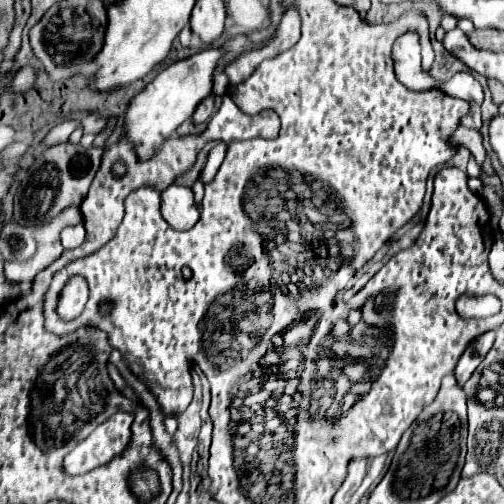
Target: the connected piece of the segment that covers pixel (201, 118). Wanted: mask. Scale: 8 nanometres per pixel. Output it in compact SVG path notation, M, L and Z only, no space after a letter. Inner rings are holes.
M210 95L208 99L204 99L204 101L198 105L198 109L196 109L194 115L192 115L192 123L198 125L198 123L208 121L210 115L212 115L212 109L214 109L214 95Z

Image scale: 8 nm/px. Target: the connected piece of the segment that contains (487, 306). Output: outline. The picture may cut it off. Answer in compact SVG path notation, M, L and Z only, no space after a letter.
M492 294L479 297L462 295L456 301L456 311L462 317L490 317L500 311L500 299Z

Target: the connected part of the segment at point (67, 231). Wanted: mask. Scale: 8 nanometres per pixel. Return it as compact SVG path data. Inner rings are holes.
M80 221L80 223L76 223L76 225L64 227L62 233L60 233L60 239L62 239L62 245L64 245L66 249L74 249L74 247L78 247L78 245L84 243L84 235L86 235L84 223Z

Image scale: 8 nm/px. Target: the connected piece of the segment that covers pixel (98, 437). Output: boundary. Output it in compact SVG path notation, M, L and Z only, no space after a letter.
M116 413L82 439L66 457L64 473L84 475L98 465L106 465L128 447L132 413Z

